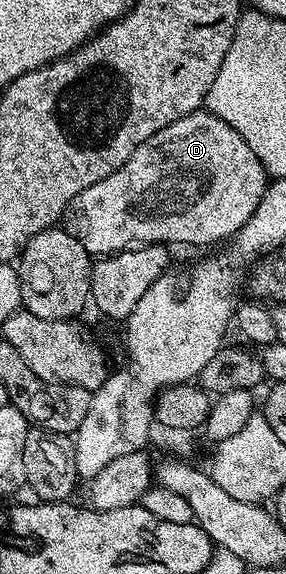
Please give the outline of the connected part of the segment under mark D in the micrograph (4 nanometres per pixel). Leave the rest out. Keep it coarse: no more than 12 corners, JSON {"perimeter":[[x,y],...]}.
{"perimeter":[[198,111],[85,187],[61,225],[99,259],[234,237],[268,184]]}

